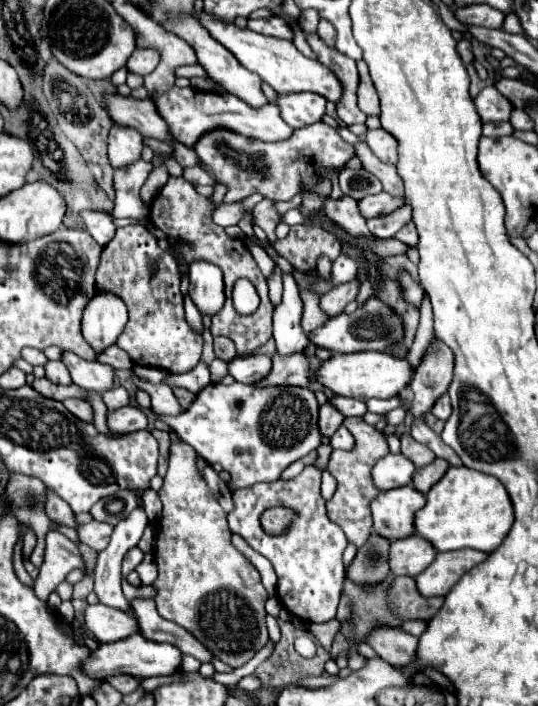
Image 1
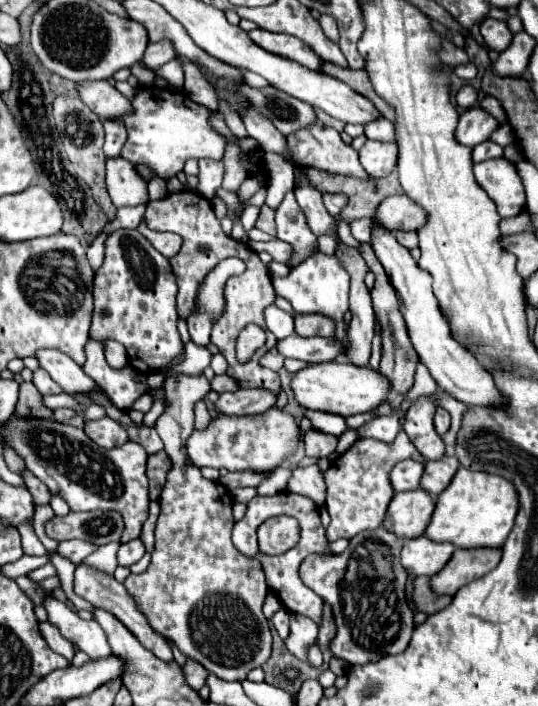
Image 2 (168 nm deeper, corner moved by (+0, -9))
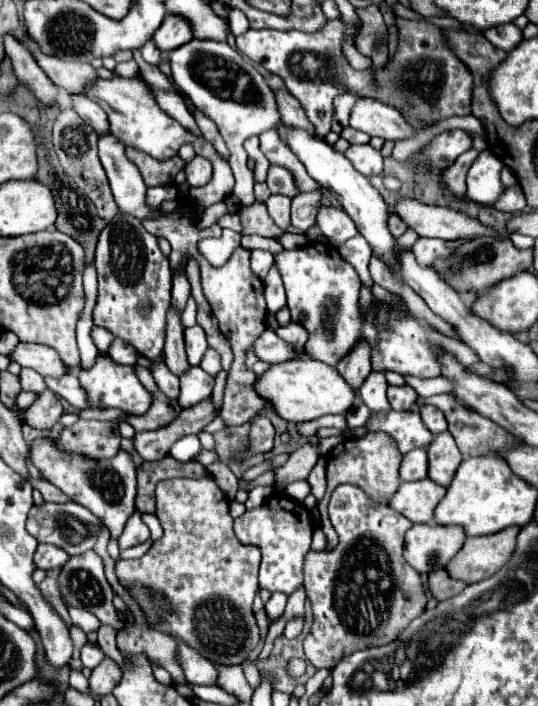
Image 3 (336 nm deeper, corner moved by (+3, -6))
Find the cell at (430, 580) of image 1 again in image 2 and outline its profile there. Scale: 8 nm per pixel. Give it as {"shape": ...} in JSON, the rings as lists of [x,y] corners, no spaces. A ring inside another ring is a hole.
{"shape":[[[455,550],[445,568],[431,578],[431,590],[453,596],[461,586],[491,572],[499,560],[501,550]]]}

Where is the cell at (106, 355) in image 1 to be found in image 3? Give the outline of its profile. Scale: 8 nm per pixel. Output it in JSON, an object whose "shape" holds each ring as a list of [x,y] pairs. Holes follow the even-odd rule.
{"shape":[[[92,327],[90,335],[92,335],[92,339],[94,339],[98,351],[100,351],[100,353],[106,353],[108,347],[110,347],[110,343],[112,343],[110,331],[104,331],[104,327],[102,327],[102,329],[100,329],[100,327]]]}

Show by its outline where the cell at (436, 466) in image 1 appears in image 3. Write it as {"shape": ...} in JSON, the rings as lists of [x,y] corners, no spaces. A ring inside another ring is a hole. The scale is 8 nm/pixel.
{"shape":[[[450,431],[436,435],[434,441],[428,445],[428,477],[448,487],[462,459],[464,457]]]}

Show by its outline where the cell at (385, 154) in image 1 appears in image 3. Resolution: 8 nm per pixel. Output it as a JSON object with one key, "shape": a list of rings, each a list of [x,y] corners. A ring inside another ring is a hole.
{"shape":[[[350,145],[344,155],[350,159],[354,169],[364,177],[382,175],[382,155],[372,145]]]}

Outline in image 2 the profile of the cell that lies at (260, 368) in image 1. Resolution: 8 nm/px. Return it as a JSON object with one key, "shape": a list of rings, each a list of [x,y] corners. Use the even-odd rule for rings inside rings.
{"shape":[[[221,374],[221,376],[213,378],[211,388],[217,390],[219,394],[221,392],[231,392],[231,390],[239,390],[239,382],[235,382],[235,378],[231,378],[229,374]]]}

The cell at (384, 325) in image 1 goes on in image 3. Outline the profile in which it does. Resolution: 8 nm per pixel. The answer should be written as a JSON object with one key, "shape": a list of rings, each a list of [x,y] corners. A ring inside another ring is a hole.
{"shape":[[[266,329],[252,345],[252,351],[254,355],[264,361],[264,363],[284,363],[284,361],[290,361],[294,359],[294,349],[280,341],[280,337],[272,331],[272,329]]]}

